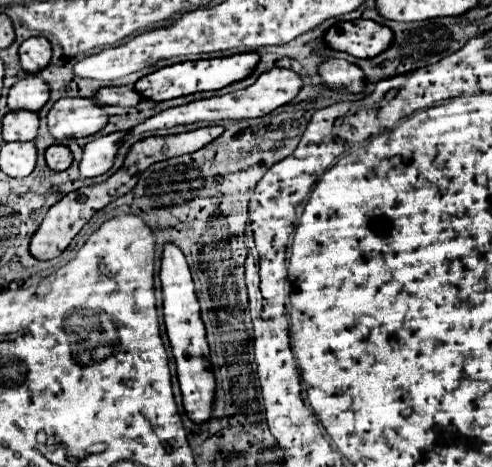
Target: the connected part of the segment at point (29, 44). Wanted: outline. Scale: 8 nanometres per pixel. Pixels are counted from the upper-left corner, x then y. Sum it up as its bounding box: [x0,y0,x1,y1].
[18,37,52,75]

